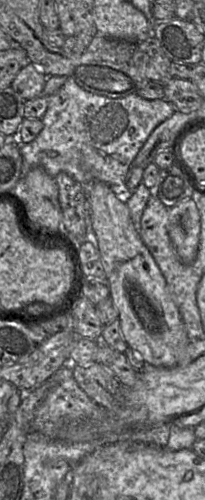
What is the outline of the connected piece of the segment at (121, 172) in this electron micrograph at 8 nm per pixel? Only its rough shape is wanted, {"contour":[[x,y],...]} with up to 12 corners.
{"contour":[[48,76],[48,108],[20,146],[42,167],[120,201],[132,162],[176,111],[165,98],[109,98]]}

